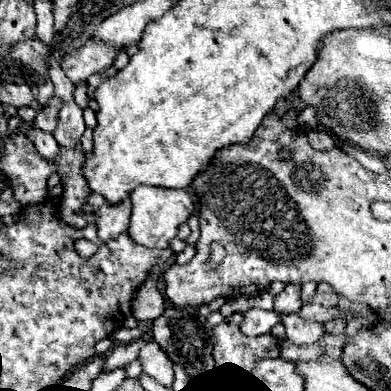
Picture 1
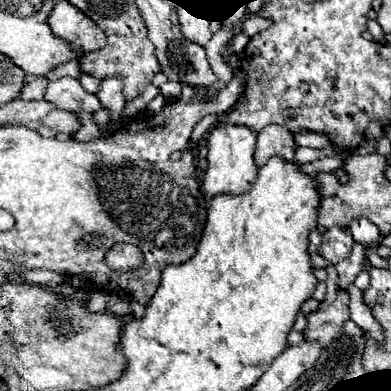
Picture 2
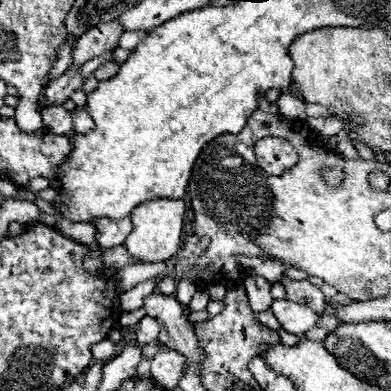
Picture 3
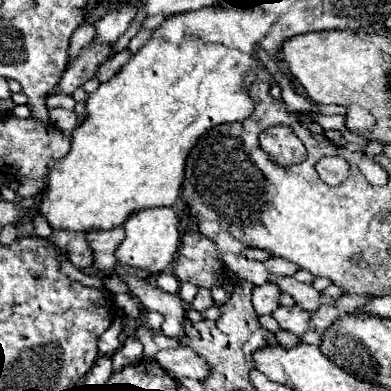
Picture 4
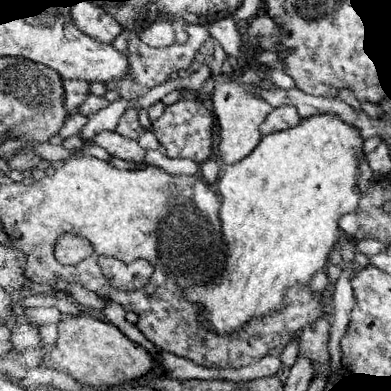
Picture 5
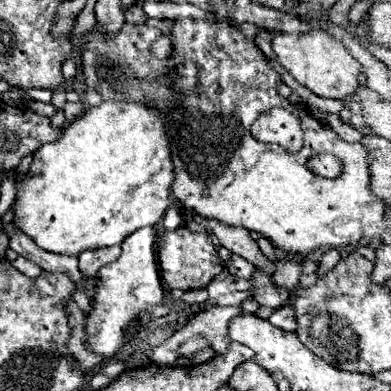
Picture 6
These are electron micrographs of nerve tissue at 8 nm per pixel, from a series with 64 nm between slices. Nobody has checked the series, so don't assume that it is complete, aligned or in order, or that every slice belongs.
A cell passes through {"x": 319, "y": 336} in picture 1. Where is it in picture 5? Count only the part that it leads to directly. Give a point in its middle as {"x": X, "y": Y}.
{"x": 90, "y": 104}

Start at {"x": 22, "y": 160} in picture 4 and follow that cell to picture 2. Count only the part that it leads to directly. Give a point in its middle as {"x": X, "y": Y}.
{"x": 367, "y": 194}

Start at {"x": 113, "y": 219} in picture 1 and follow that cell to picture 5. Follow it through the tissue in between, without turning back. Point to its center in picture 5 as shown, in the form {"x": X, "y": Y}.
{"x": 280, "y": 118}

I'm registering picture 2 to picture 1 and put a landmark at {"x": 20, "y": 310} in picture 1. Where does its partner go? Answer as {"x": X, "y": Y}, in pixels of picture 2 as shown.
{"x": 338, "y": 38}

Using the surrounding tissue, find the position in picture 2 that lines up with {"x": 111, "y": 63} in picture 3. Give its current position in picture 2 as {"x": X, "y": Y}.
{"x": 307, "y": 315}

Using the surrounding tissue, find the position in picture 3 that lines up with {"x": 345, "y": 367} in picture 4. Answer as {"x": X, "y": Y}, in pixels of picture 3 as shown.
{"x": 342, "y": 364}

